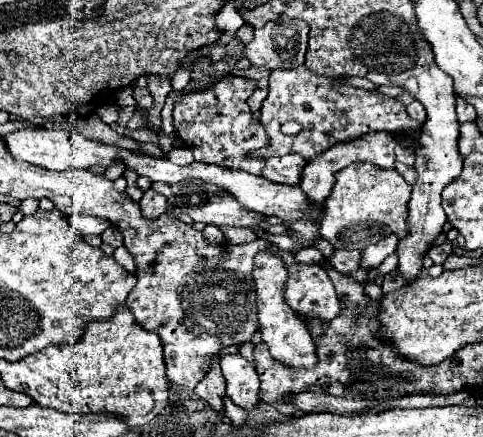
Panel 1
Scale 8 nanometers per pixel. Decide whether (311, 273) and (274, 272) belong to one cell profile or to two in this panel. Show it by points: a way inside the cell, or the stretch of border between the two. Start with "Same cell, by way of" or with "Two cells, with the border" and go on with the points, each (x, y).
Two cells, with the border (269, 249), (272, 251), (272, 254), (282, 259), (288, 273), (286, 283), (284, 284), (284, 300), (286, 304), (303, 321), (308, 323)

